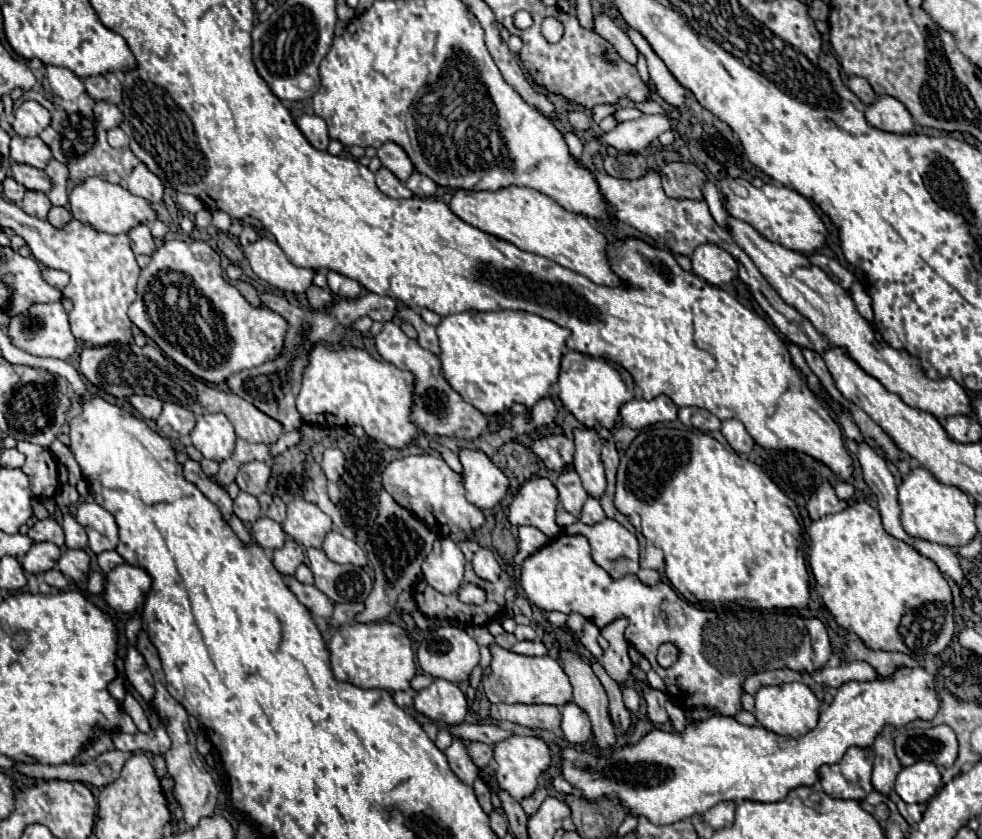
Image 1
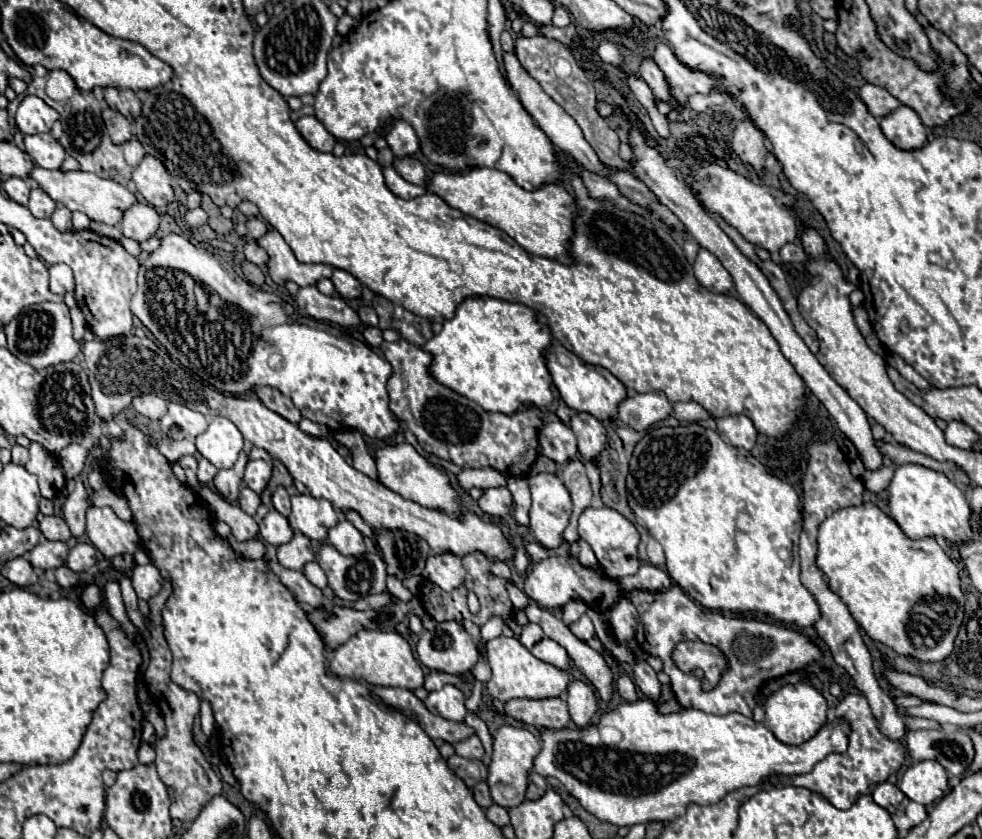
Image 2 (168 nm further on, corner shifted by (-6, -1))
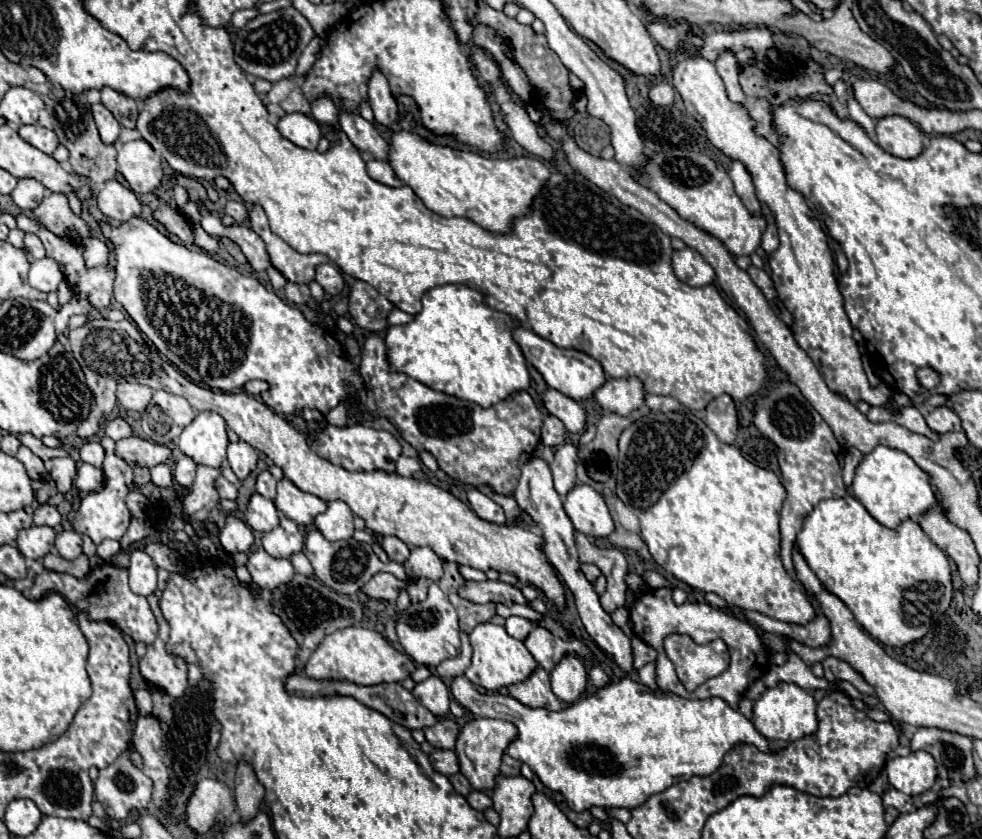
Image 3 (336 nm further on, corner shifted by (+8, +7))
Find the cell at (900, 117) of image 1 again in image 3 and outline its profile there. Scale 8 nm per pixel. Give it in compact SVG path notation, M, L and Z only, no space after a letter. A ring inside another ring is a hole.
M884 116L876 122L876 142L888 154L898 158L914 158L922 152L920 128L904 116Z

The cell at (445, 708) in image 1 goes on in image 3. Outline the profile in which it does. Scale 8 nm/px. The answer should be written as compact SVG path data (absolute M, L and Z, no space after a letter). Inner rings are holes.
M430 676L428 680L416 684L412 690L414 698L426 706L434 716L442 718L448 714L448 702L450 702L450 692L444 686L444 682L438 676Z

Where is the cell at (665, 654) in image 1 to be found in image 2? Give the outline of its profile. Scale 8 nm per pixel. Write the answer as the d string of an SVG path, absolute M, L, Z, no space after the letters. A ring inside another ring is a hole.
M680 642L674 648L672 654L676 666L684 672L694 672L694 670L702 670L704 672L704 690L712 690L716 688L716 684L720 682L724 670L726 670L726 658L724 654L712 646L712 644L704 644L704 642Z

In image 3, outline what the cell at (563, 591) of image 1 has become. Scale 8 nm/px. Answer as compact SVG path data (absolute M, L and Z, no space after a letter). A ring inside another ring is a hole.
M664 586L664 588L656 588L656 590L648 590L644 592L636 604L632 604L634 612L642 618L642 640L652 646L658 652L658 660L656 660L656 682L664 692L672 692L678 694L682 698L688 700L706 700L710 696L722 698L730 708L738 708L740 698L744 696L744 690L758 680L760 676L764 676L764 672L770 666L770 650L764 646L760 634L756 632L756 628L746 622L746 620L738 620L732 614L726 614L720 608L714 608L706 602L684 602L684 604L674 604L672 602L672 588ZM668 634L688 634L694 642L710 642L714 638L720 638L726 642L728 650L730 650L730 666L728 670L724 670L720 676L706 680L702 686L698 686L694 692L686 692L686 688L680 684L676 670L672 666L672 662L668 660L664 648L662 648L662 640Z

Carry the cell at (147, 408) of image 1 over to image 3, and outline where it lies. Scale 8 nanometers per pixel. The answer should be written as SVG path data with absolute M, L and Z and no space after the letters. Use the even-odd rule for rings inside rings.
M124 382L124 384L118 384L118 402L126 408L126 410L134 410L134 412L142 412L150 400L152 400L152 390L148 386L142 386L138 382L130 384L130 382Z

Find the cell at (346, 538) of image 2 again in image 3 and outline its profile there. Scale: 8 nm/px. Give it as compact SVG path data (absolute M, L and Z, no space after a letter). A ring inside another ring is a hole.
M334 500L328 502L328 510L314 518L316 528L322 532L322 536L330 542L334 540L350 540L354 534L352 524L352 510L342 502Z

